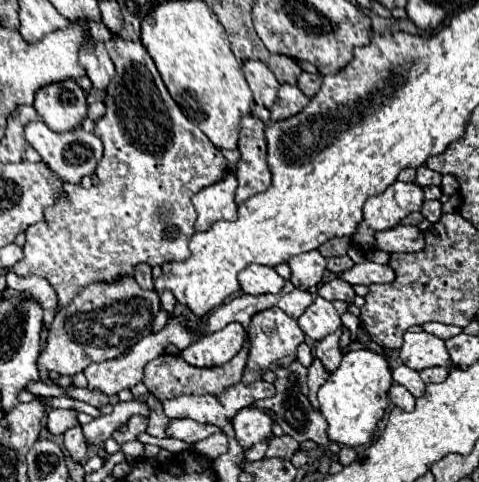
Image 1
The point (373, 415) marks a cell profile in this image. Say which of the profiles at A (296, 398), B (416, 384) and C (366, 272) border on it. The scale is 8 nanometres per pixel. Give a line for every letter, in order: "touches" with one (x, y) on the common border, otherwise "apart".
A: touches (325, 421)
B: touches (392, 376)
C: apart

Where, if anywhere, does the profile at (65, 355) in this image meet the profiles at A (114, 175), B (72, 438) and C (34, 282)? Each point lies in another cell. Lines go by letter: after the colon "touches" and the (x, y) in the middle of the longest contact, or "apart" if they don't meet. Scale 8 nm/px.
A: touches (90, 283)
B: apart
C: touches (53, 318)

